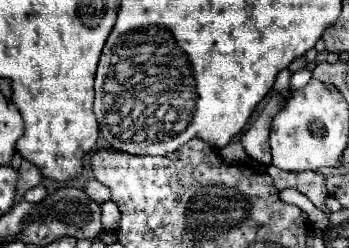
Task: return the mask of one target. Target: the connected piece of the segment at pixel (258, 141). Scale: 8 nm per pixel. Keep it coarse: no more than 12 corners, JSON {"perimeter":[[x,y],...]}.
{"perimeter":[[272,96],[240,138],[246,154],[270,164],[270,124],[284,106]]}

